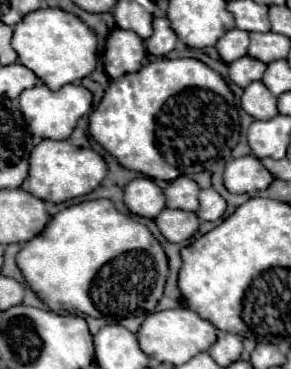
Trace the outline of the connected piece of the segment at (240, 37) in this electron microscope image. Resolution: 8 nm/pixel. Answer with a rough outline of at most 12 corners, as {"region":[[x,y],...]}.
{"region":[[230,29],[216,49],[226,63],[246,55],[248,33]]}

